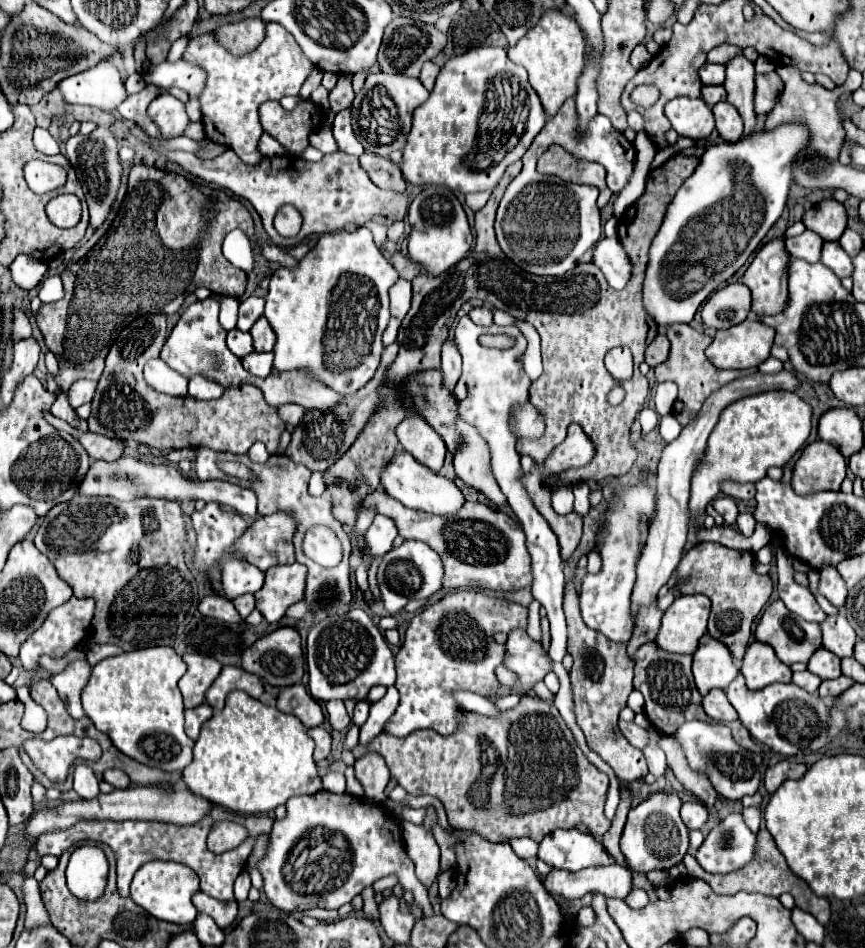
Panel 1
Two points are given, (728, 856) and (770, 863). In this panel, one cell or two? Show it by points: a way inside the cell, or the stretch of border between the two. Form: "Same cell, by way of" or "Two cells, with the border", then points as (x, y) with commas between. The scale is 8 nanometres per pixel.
Two cells, with the border (696, 856), (702, 869), (705, 869), (708, 873), (728, 874), (742, 869), (742, 867), (751, 863), (760, 854)

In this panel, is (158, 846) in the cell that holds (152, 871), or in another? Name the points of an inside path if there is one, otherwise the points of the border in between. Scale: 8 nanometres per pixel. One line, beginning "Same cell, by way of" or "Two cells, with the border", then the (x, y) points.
Two cells, with the border (129, 897), (129, 888), (136, 871), (144, 863), (153, 860), (177, 861), (191, 867), (199, 877), (199, 890)

